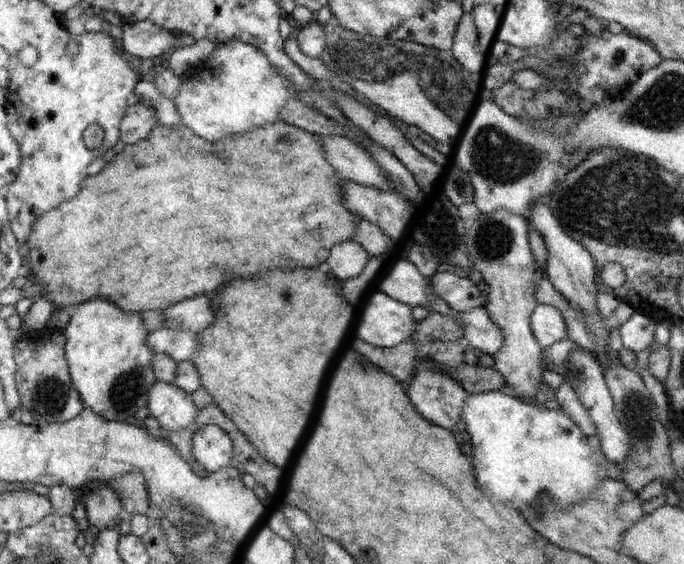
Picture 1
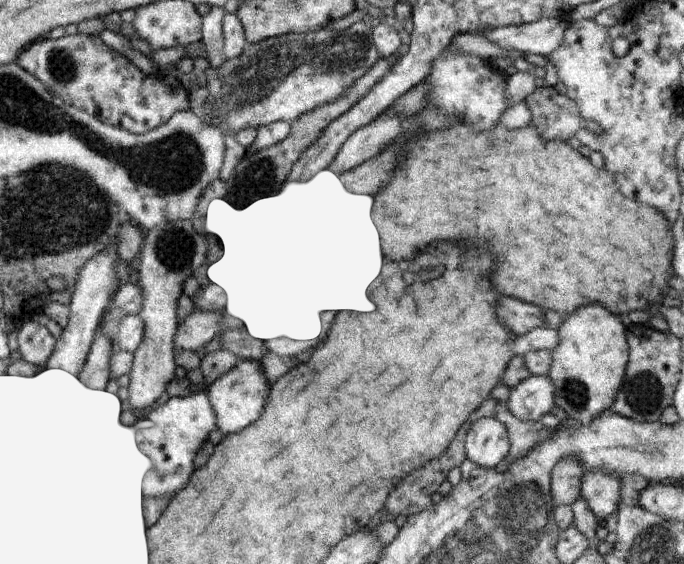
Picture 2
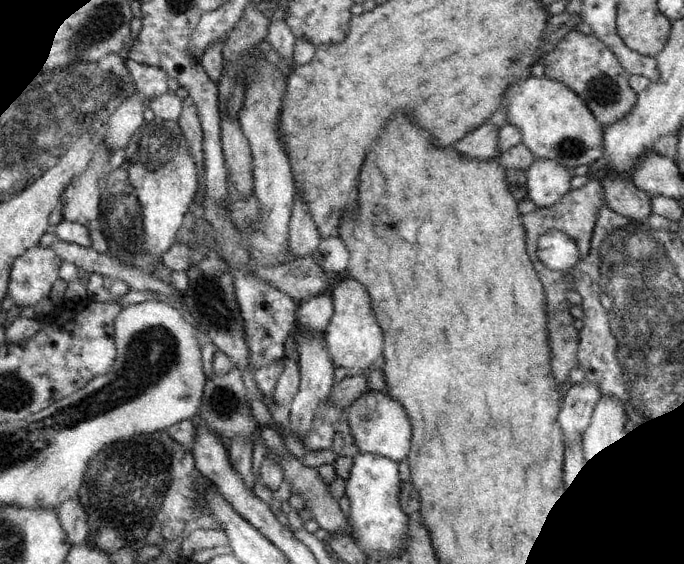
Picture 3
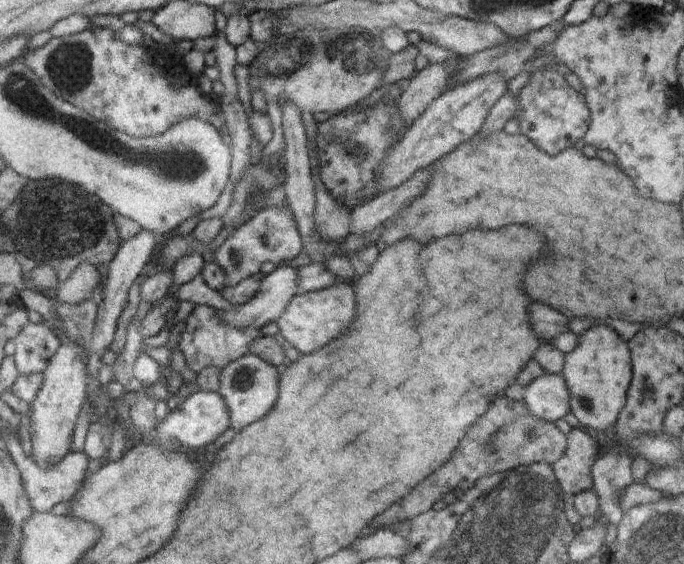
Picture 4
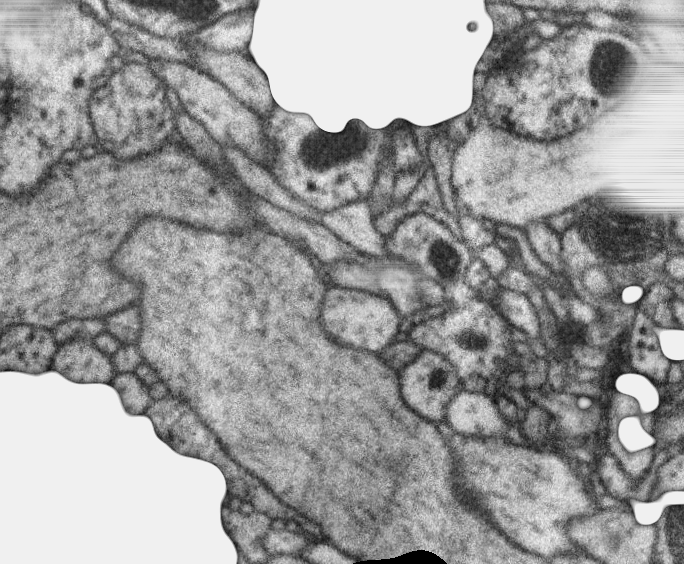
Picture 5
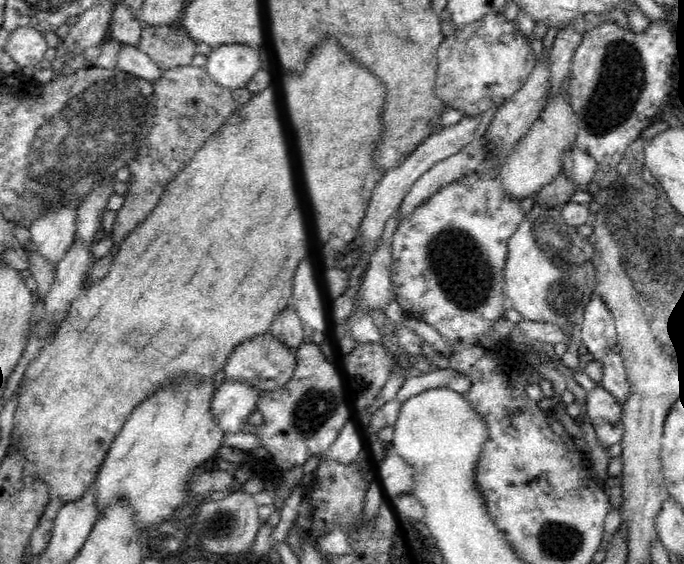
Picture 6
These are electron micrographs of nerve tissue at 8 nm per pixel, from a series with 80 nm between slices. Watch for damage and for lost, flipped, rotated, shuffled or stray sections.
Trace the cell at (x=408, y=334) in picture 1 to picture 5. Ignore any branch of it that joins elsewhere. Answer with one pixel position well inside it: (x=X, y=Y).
(x=353, y=318)

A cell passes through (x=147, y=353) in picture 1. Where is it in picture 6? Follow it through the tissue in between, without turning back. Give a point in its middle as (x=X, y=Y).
(x=242, y=14)

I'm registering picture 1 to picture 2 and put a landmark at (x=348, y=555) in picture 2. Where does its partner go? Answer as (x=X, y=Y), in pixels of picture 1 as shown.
(x=317, y=547)

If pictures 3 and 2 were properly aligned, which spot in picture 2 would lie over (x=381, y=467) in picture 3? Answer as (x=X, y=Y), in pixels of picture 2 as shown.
(x=210, y=417)

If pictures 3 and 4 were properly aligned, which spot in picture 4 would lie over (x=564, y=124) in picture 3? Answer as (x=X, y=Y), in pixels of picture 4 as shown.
(x=596, y=379)

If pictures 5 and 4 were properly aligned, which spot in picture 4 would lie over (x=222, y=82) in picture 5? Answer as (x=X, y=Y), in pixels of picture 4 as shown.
(x=461, y=82)

